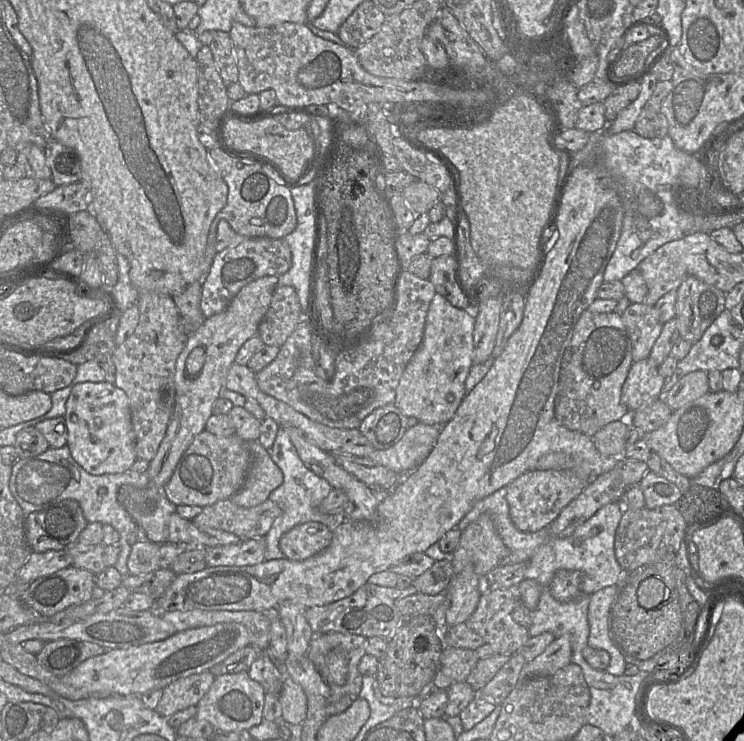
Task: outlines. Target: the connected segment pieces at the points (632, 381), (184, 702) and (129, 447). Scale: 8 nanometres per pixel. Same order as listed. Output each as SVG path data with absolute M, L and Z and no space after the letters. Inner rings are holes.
M650 358L634 362L622 387L621 400L630 412L661 399L665 378Z
M204 671L171 682L162 689L156 712L164 718L169 718L180 710L197 706L209 691L215 678L210 671Z
M108 382L76 384L66 402L64 415L68 439L67 446L75 461L91 475L119 474L132 467L136 460L136 435L132 425L129 399L126 393Z

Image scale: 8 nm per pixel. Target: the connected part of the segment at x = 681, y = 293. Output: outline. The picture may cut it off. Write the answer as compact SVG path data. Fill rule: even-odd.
M688 276L677 289L679 338L692 345L698 342L706 329L726 309L726 294L695 276Z

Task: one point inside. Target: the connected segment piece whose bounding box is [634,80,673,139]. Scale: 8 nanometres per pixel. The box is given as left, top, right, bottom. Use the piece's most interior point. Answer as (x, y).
(652, 123)

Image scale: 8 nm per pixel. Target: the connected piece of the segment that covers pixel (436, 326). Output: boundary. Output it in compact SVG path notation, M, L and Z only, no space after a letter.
M436 293L426 316L423 340L406 365L394 405L408 418L427 425L445 425L466 396L465 381L473 366L474 312L453 306Z

